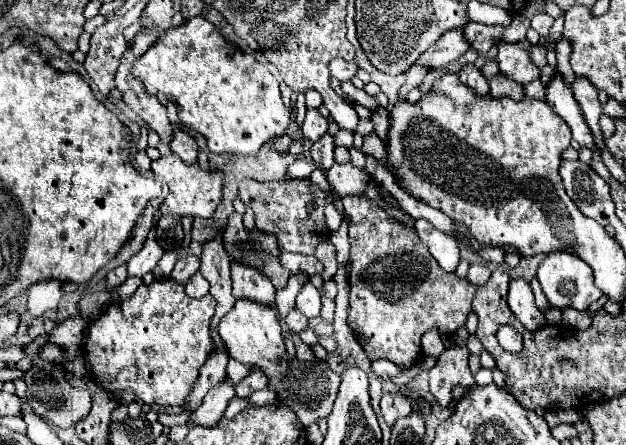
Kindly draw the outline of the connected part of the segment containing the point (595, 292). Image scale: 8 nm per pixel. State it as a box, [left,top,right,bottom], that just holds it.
[537,252,603,310]

